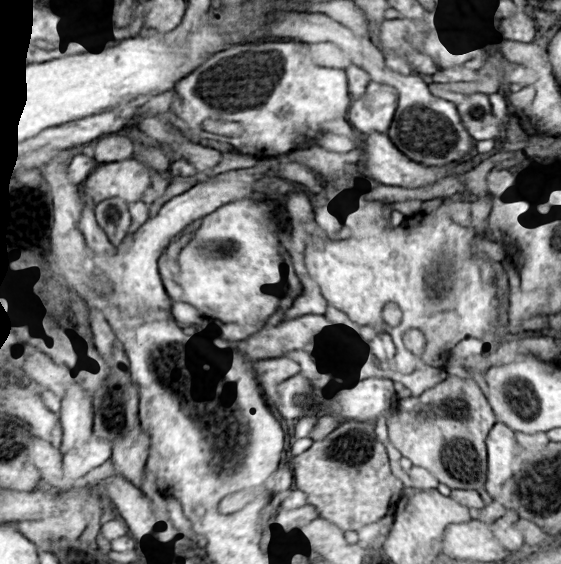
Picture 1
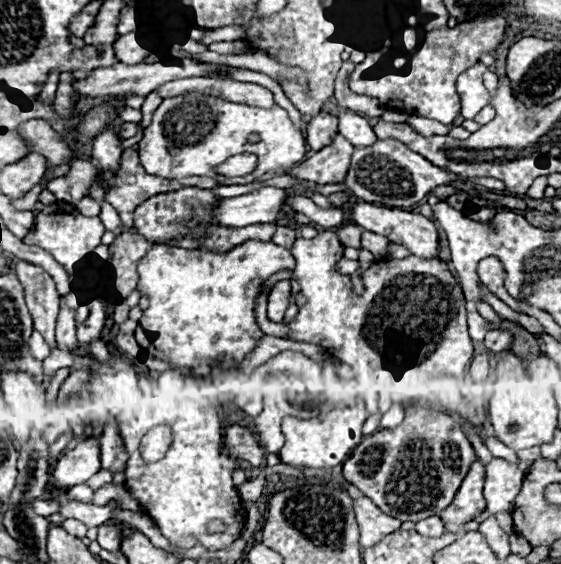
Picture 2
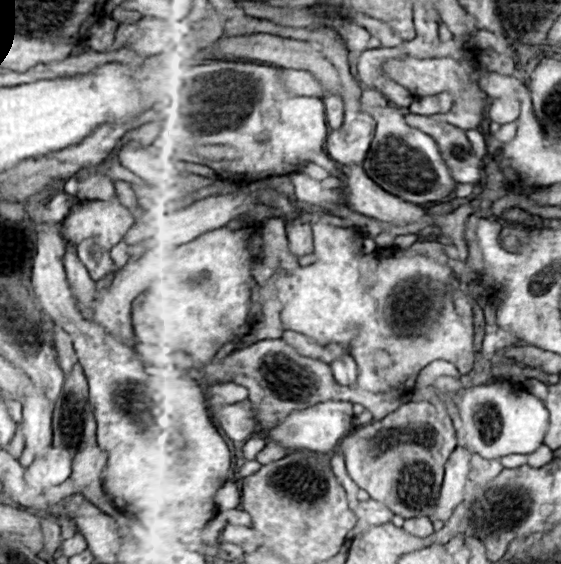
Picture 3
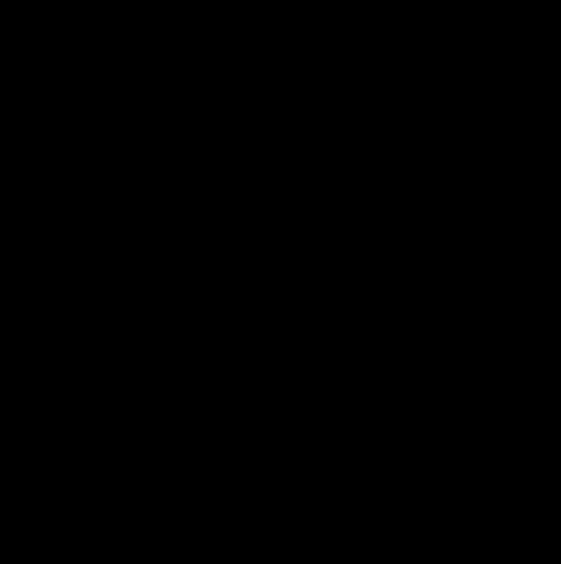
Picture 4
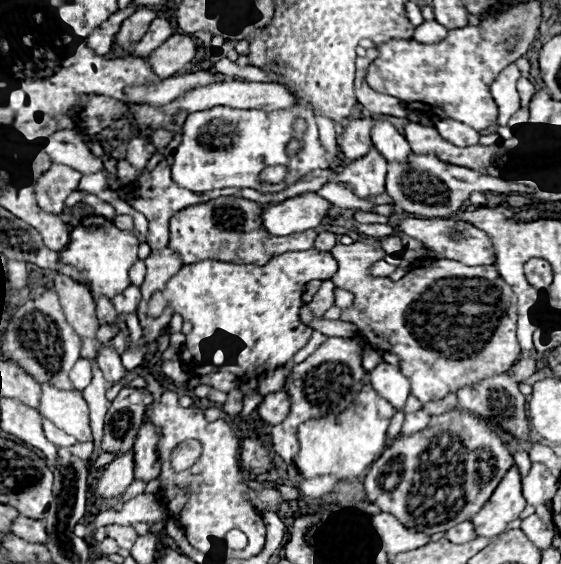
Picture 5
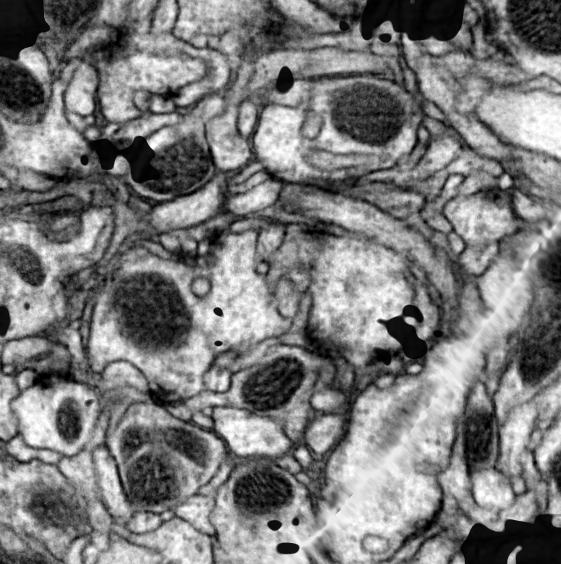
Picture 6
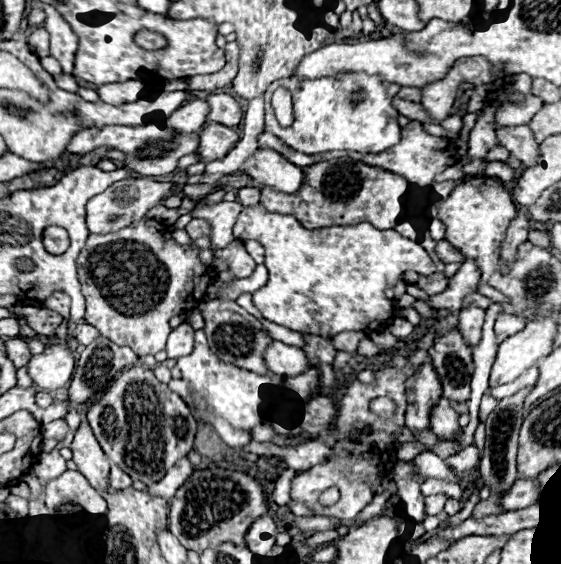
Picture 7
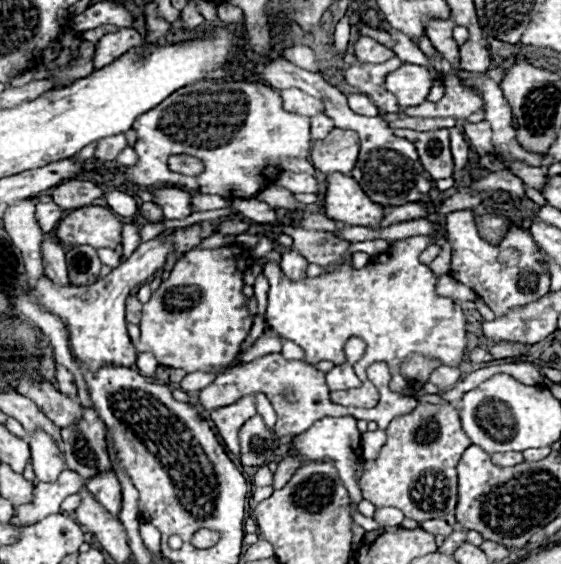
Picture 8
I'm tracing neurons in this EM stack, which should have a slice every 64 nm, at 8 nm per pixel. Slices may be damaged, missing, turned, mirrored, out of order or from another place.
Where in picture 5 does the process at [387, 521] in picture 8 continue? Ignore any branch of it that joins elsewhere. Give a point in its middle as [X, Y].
[399, 540]

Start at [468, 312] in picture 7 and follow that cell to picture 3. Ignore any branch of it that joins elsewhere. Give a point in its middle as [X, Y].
[84, 285]

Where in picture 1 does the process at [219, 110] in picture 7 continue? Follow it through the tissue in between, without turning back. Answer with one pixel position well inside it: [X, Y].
[359, 79]

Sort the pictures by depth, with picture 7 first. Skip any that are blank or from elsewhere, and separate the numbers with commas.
7, 5, 2, 6, 3, 1, 8

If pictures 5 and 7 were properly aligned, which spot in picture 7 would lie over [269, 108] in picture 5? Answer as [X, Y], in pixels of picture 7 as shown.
[309, 76]

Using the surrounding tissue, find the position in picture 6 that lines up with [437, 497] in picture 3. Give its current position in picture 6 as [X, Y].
[123, 494]

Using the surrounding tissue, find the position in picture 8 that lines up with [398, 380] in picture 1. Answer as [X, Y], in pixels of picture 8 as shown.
[360, 414]

